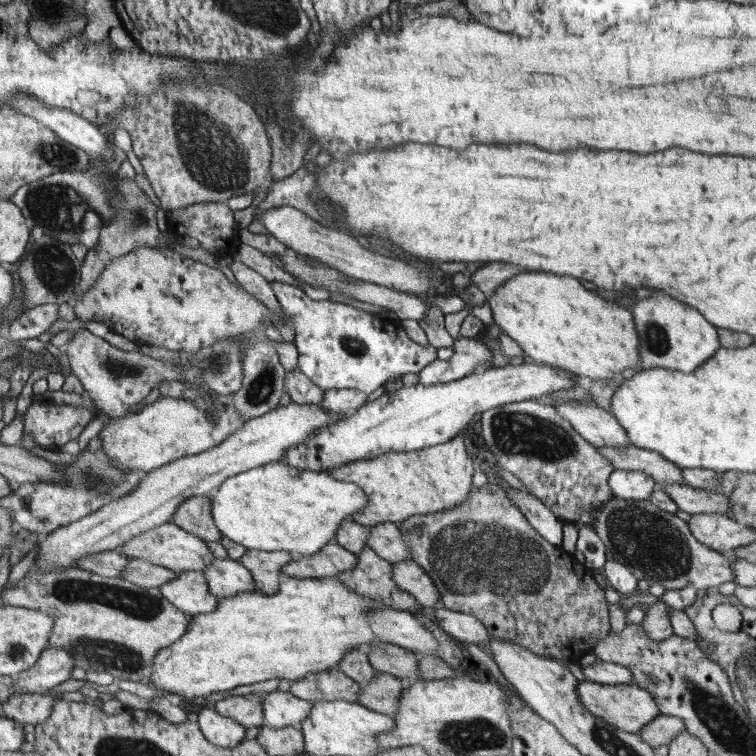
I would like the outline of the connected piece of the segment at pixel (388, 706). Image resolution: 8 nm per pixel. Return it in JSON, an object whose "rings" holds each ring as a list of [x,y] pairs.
{"rings":[[[377,672],[371,682],[359,684],[361,690],[359,690],[357,704],[365,706],[373,712],[393,716],[399,710],[399,700],[401,700],[401,694],[403,694],[403,686],[405,686],[405,682],[401,682],[399,678],[395,678],[391,674]]]}

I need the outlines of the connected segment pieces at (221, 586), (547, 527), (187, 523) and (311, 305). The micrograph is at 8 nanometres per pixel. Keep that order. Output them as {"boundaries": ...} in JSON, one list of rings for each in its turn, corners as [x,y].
{"boundaries":[[[[215,558],[201,572],[209,584],[209,594],[213,594],[215,598],[231,598],[237,594],[255,592],[253,574],[243,564],[237,564],[235,560]]],[[[515,488],[511,490],[503,490],[505,496],[513,502],[515,508],[521,510],[521,514],[525,516],[527,524],[549,544],[553,546],[561,546],[561,526],[563,522],[559,522],[549,508],[545,508],[535,496],[529,496],[525,492],[519,492]]],[[[193,496],[185,500],[185,504],[179,504],[177,512],[173,512],[171,524],[179,526],[187,534],[201,538],[203,542],[221,542],[223,536],[215,528],[211,512],[213,508],[207,496]]],[[[271,282],[271,290],[281,304],[283,314],[293,320],[295,328],[295,346],[297,346],[297,368],[323,392],[327,390],[345,390],[347,386],[367,396],[377,392],[389,378],[413,372],[419,374],[421,368],[437,360],[437,350],[433,346],[417,346],[411,342],[401,326],[397,316],[373,318],[363,310],[355,310],[347,304],[337,304],[329,300],[311,300],[303,290]]]]}

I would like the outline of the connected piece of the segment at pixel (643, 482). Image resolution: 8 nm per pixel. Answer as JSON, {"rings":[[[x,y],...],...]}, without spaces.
{"rings":[[[613,470],[609,474],[607,486],[611,496],[617,500],[649,500],[651,492],[657,488],[651,476],[643,472],[625,472],[625,470]]]}

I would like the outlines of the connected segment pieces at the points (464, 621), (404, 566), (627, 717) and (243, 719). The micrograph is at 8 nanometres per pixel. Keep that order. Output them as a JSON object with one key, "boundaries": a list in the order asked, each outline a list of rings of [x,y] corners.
{"boundaries":[[[[433,610],[435,618],[437,618],[437,626],[441,630],[445,630],[449,636],[453,636],[457,642],[463,644],[475,644],[475,646],[483,646],[485,642],[491,640],[491,634],[487,632],[485,624],[475,620],[469,614],[459,614],[459,612],[451,612],[451,610]]],[[[413,560],[393,562],[393,582],[399,590],[411,594],[421,608],[431,608],[439,602],[439,592],[431,576]]],[[[579,682],[577,684],[577,696],[579,702],[587,712],[597,716],[599,720],[605,720],[607,724],[615,726],[615,730],[623,730],[629,734],[639,734],[641,728],[645,728],[651,720],[661,716],[651,692],[637,688],[633,684],[595,684],[595,682]]],[[[247,694],[247,696],[225,696],[225,700],[219,700],[215,704],[209,704],[215,712],[219,712],[225,718],[231,718],[245,728],[259,728],[265,724],[265,712],[261,704],[263,694]]]]}

